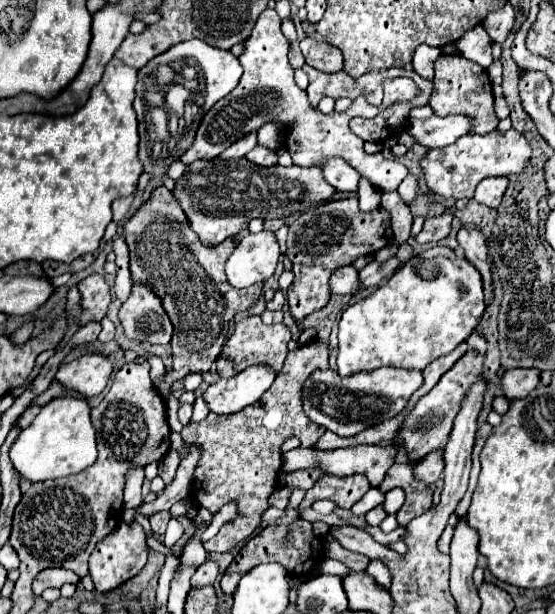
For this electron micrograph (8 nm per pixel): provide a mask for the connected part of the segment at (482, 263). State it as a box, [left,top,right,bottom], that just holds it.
[458,227,494,297]

